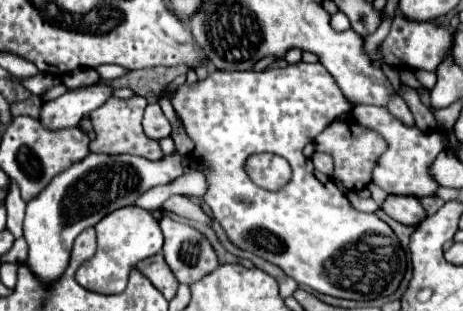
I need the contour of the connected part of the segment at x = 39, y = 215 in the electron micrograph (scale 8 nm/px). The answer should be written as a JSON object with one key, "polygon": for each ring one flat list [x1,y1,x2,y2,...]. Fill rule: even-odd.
{"polygon":[[178,151,150,161,140,155,104,155,90,153,82,161,58,173,32,201,26,203,24,239,28,241,26,265,42,283,56,281,68,267,74,239,88,227,94,227,108,213,134,205,134,201,156,185,166,185,184,173]]}

